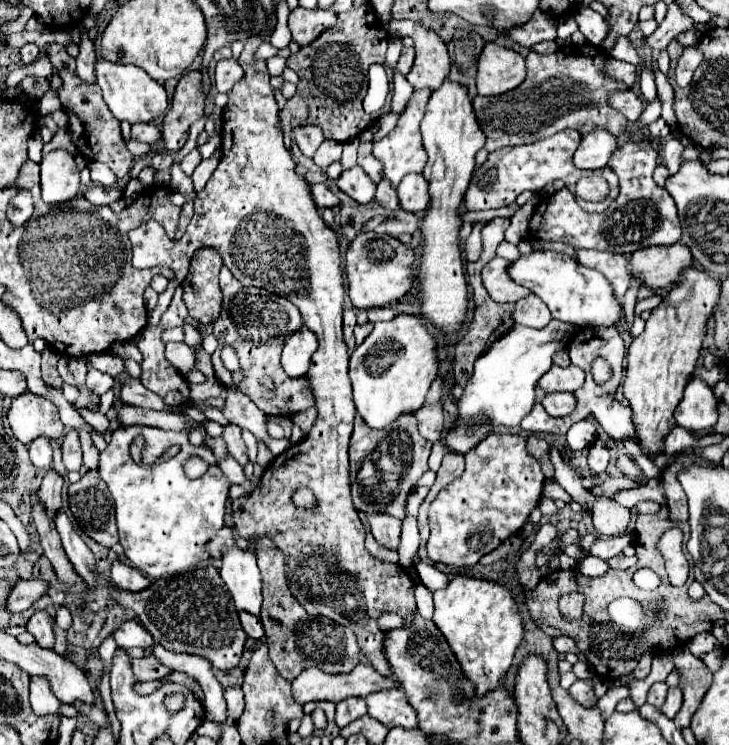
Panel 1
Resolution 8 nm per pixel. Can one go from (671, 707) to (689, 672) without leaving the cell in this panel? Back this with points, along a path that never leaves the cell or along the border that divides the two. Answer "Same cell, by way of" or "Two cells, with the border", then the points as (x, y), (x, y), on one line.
Two cells, with the border (673, 720), (673, 718), (678, 714), (678, 711), (680, 711), (683, 703), (683, 691), (682, 688), (679, 686)

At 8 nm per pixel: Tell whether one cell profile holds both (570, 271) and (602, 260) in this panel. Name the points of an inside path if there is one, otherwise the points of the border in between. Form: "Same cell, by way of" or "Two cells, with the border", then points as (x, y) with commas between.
Two cells, with the border (577, 260), (580, 265), (603, 273), (603, 276), (606, 276), (606, 279), (612, 284), (614, 295), (622, 301)

